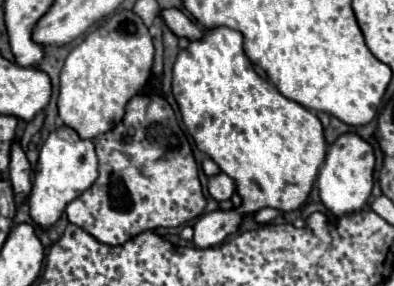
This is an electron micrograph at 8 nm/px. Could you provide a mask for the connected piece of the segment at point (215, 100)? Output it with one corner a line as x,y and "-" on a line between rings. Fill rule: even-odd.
222,26
222,28
216,28
216,30
204,32
204,38
202,38
200,42
190,42
188,48
178,54
178,60
176,60
176,64
174,64
172,92
174,92
174,96
176,96
176,102
178,102
180,110
182,110
182,120
184,120
188,132
192,134
192,138
194,138
194,142
196,142
196,148
202,150
204,154
208,154
208,156
222,168
224,174
228,174
232,180
236,180
238,194
242,196
242,204
240,204
238,208
220,210
220,212
218,212
218,210
216,210
216,212
208,212
206,216
202,216
202,218
194,224
194,244
196,244
198,248
210,248
210,246
216,246
216,244
224,242
226,236
234,234
234,232
242,226
242,222
244,222
244,218
246,218
248,214
254,214
254,212
258,212
260,208
276,208
276,210
280,210
280,212
292,212
292,210
298,210
298,208
304,206
308,194
312,192
314,178
318,176
318,168
320,168
322,162
326,160
326,148
328,148
328,146
326,146
326,140
324,140
322,122
318,120
318,116
314,116
314,112
310,112
308,108
304,108
304,106
300,106
300,104
296,104
296,102
292,102
292,100
288,100
288,98
284,98
284,96
276,90
274,84
270,84
266,78
262,78
260,74
254,72
250,60
246,58
244,50
242,50
242,34
240,34
240,32

